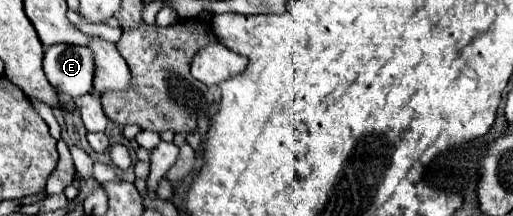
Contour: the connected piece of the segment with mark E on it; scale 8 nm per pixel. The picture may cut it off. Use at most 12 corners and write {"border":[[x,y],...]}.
{"border":[[52,45],[44,53],[50,85],[72,99],[90,93],[88,47]]}

